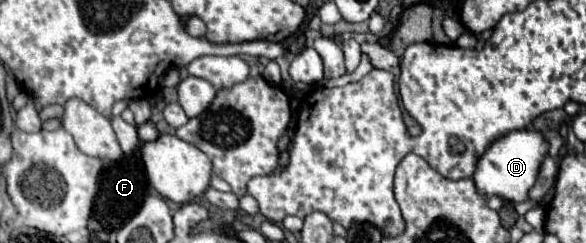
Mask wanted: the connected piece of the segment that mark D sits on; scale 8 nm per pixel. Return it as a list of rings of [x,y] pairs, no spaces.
[[[519,129],[509,131],[507,135],[501,135],[497,141],[493,141],[487,151],[477,159],[473,181],[485,199],[499,197],[507,203],[523,203],[529,199],[529,189],[535,185],[541,163],[545,159],[545,153],[549,153],[549,141],[545,135],[537,129]]]

